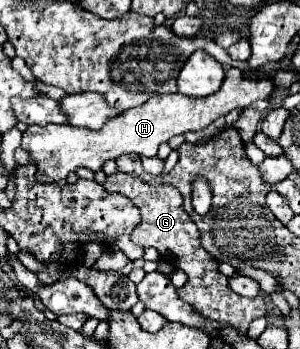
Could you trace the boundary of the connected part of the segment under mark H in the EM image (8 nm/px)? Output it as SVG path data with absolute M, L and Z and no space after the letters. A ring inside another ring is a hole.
M232 67L226 73L226 79L220 87L220 93L212 97L194 99L182 93L174 95L154 95L142 107L128 109L124 115L106 121L102 129L76 129L70 125L32 125L26 129L22 137L22 147L30 149L32 163L38 165L38 181L54 183L66 179L68 173L78 167L86 167L92 171L100 171L108 159L116 159L124 153L136 153L142 157L154 157L158 145L168 141L174 135L182 135L186 131L200 131L214 123L218 117L228 115L234 109L246 109L250 103L258 99L268 99L276 89L272 79L250 79L244 77L240 69Z

